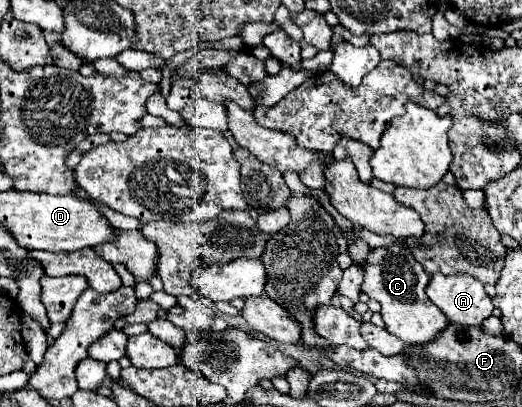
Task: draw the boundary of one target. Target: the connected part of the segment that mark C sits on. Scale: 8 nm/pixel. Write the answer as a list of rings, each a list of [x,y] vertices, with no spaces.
[[[397,245],[377,247],[367,257],[365,281],[361,289],[367,295],[375,295],[375,299],[381,303],[385,329],[391,335],[403,339],[409,347],[429,345],[449,325],[447,317],[443,317],[443,313],[439,313],[439,307],[431,305],[429,297],[425,295],[425,287],[429,285],[429,279],[431,275],[421,267],[419,261],[415,261],[409,249]]]

